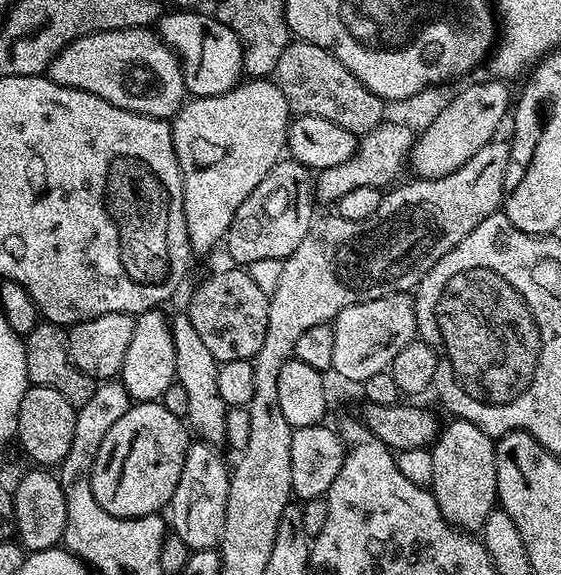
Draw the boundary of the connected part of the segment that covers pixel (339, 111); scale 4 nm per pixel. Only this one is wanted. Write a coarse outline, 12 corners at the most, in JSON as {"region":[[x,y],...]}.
{"region":[[292,40],[273,80],[292,115],[367,134],[385,103],[338,53]]}

